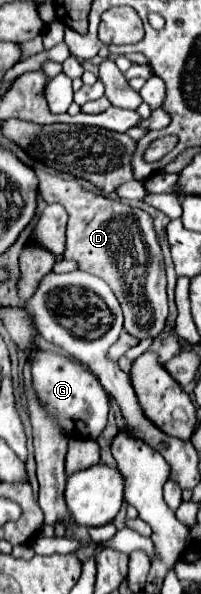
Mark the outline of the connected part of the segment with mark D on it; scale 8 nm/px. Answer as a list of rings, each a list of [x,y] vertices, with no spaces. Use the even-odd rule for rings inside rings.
[[[37,170],[39,194],[43,200],[47,204],[61,204],[69,214],[65,260],[75,260],[79,270],[95,274],[109,284],[123,308],[125,332],[139,340],[157,338],[167,322],[167,282],[163,252],[151,216],[139,208],[81,188],[77,179],[70,175],[59,178]],[[83,216],[91,218],[85,218],[83,222]]]

